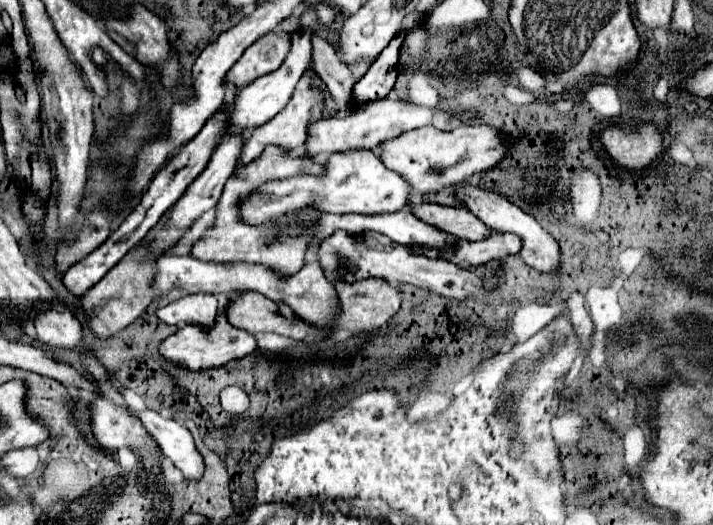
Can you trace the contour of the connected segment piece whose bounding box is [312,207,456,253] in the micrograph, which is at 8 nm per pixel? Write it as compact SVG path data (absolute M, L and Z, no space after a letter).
M404 207L402 211L396 213L384 213L384 215L332 215L332 213L322 213L320 221L316 223L312 243L320 243L328 235L332 235L336 229L344 229L350 235L362 235L364 231L378 231L392 241L398 241L400 245L430 245L430 249L442 253L448 243L454 243L456 237L450 237L450 233L442 233L442 229L434 229L432 225L426 225L424 221L418 221L414 213L410 213L410 207Z

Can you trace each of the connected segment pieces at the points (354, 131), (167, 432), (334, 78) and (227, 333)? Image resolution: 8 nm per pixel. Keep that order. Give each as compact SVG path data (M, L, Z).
M384 97L378 101L372 101L360 111L354 111L346 117L326 117L322 121L316 121L310 125L310 137L308 137L308 155L330 155L334 151L346 151L346 149L372 149L374 145L394 139L400 133L406 133L410 129L418 129L424 125L432 125L434 115L438 113L438 107L424 107L410 101L402 101L396 97Z
M156 411L136 413L148 433L156 439L164 457L178 467L186 479L200 481L204 475L204 459L198 453L194 439L186 427L176 423L172 417L164 417Z
M314 35L314 53L312 53L312 69L322 77L322 81L326 83L330 95L338 101L342 101L344 105L350 105L354 101L354 85L356 85L356 77L352 75L352 71L348 69L346 63L342 63L342 59L338 57L338 51L322 41L318 35Z
M218 315L216 323L212 329L206 329L206 327L198 327L198 325L188 325L188 327L182 327L178 329L176 333L172 333L170 337L166 337L164 341L160 341L158 345L158 353L178 365L178 367L184 367L184 369L190 369L190 371L198 371L198 369L214 369L218 365L228 365L236 359L242 359L246 355L250 355L252 351L256 349L256 341L250 333L246 331L240 331L236 327L232 327L224 315Z

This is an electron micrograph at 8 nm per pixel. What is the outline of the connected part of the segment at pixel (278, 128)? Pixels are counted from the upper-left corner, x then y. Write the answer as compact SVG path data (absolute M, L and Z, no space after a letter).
M308 87L308 89L302 89L302 91L294 91L290 103L288 103L276 117L272 117L268 123L264 123L262 127L254 129L254 131L248 135L246 145L244 145L244 151L242 151L238 163L240 163L240 165L250 163L250 161L256 159L256 157L264 151L264 147L270 145L270 143L282 145L282 147L288 149L288 151L302 149L302 147L306 145L306 129L308 129L308 125L310 125L310 121L312 121L312 109L314 109L316 105L324 105L324 103L326 103L326 99L324 99L324 89L320 89L320 87Z

